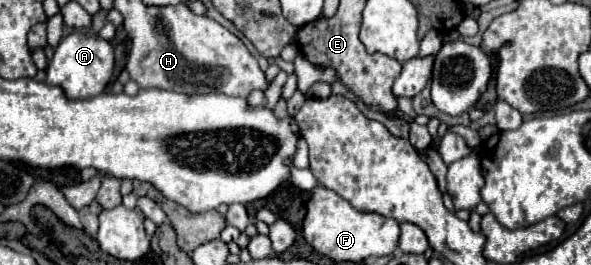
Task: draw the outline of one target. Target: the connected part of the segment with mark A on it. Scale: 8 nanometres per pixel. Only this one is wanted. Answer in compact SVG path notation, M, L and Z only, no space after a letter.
M74 32L56 46L54 58L50 60L46 68L46 84L62 86L68 98L90 98L96 94L102 94L106 84L113 76L115 65L114 48L108 40L96 36L96 34L82 34Z

